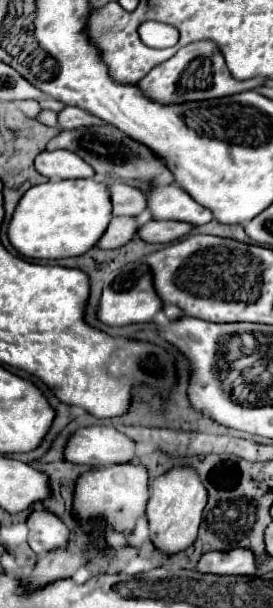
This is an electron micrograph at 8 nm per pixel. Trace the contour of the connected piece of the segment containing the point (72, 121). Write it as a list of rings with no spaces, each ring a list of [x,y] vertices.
[[[65,107],[61,113],[59,113],[59,127],[61,129],[79,129],[79,127],[89,127],[89,125],[105,125],[105,121],[89,115],[87,111],[83,109],[77,109],[77,107]]]

